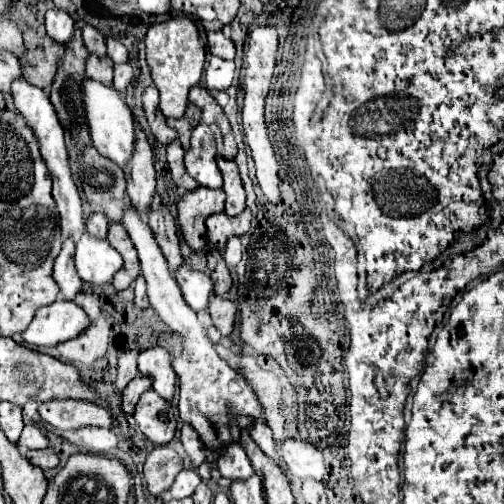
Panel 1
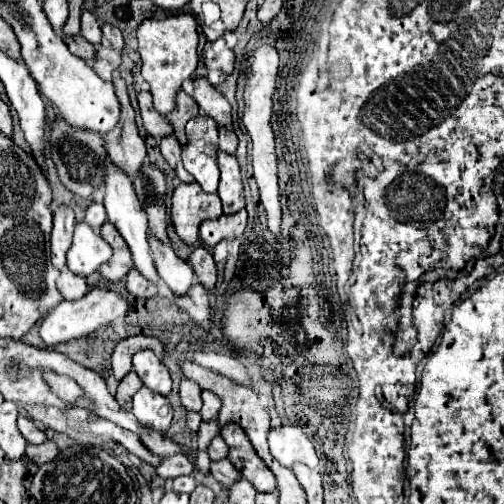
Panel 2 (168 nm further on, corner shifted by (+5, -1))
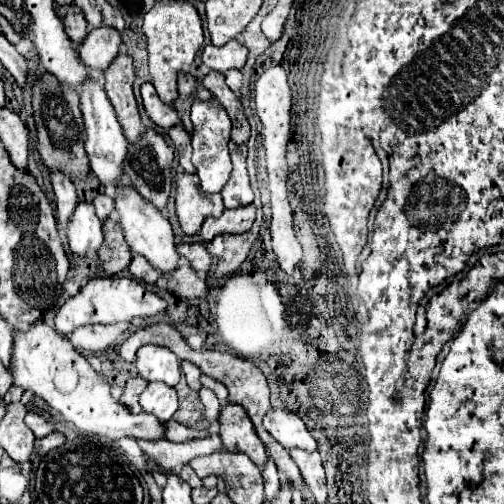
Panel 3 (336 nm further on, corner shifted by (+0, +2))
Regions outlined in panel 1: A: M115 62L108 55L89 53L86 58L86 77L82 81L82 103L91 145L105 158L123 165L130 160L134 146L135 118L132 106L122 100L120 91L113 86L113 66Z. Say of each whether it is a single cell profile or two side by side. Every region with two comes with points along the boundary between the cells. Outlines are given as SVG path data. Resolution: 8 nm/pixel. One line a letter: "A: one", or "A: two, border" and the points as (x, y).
A: two, border (86, 77), (89, 76), (106, 85), (112, 85)

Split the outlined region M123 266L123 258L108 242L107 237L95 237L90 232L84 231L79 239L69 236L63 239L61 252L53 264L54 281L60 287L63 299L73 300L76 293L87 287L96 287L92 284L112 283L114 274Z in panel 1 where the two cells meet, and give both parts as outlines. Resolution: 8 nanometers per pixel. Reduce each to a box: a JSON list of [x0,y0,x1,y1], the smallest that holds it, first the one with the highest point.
[[75,231,123,287],[53,236,87,300]]

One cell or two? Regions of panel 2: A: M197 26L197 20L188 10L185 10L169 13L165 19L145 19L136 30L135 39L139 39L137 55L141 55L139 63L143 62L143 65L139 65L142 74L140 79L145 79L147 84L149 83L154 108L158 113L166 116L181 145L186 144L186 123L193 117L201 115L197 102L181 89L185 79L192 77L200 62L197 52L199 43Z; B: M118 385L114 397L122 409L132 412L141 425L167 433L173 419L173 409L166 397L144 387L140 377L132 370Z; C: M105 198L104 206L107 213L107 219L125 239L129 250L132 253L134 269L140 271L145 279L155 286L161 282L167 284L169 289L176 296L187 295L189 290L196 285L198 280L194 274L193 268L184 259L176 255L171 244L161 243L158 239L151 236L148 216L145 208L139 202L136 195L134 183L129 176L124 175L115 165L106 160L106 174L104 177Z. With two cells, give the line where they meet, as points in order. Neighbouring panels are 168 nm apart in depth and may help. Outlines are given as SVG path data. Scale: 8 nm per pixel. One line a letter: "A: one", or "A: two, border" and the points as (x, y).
A: two, border (181, 89), (175, 97), (174, 107), (165, 115)
B: two, border (142, 385), (132, 395), (132, 411)
C: two, border (150, 235), (148, 243), (153, 266), (162, 281)

